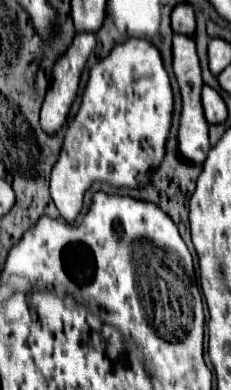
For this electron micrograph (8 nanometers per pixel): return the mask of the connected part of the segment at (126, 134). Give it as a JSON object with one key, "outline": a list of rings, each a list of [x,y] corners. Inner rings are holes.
{"outline":[[[125,40],[99,60],[81,96],[81,106],[67,126],[61,152],[51,168],[51,198],[69,222],[83,206],[83,194],[93,182],[139,188],[151,178],[151,166],[161,164],[171,128],[173,90],[161,56],[147,40]]]}

